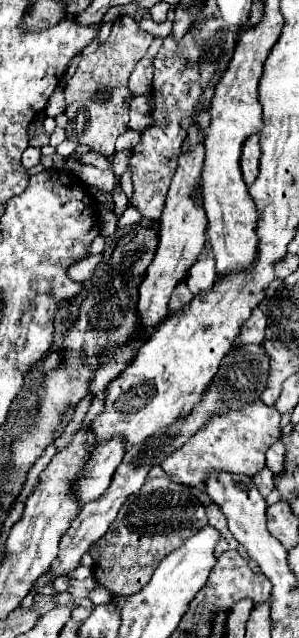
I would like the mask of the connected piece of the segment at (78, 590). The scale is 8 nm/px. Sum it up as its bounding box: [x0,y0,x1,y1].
[69,577,97,597]

